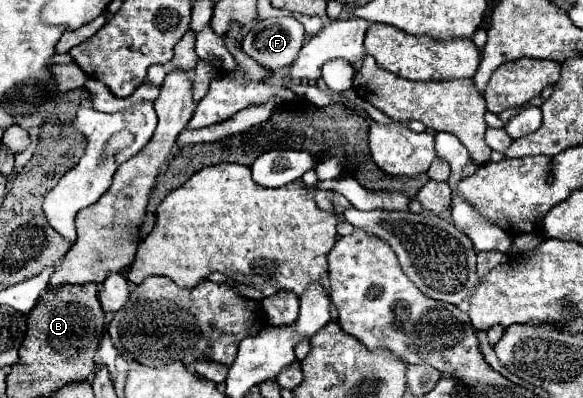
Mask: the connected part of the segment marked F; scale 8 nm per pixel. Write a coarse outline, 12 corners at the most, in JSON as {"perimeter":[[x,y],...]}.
{"perimeter":[[294,17],[258,21],[242,39],[256,63],[292,65],[304,43]]}

